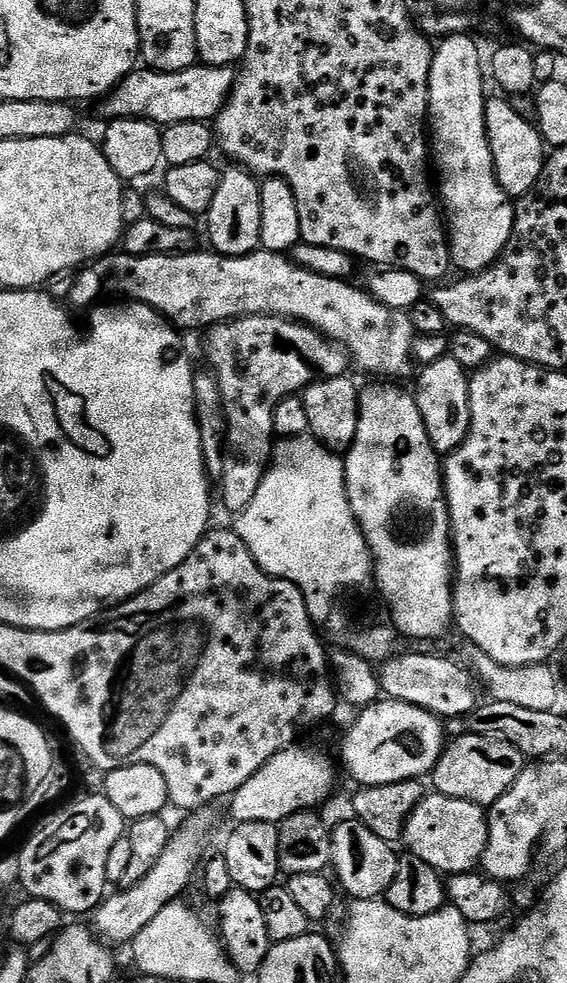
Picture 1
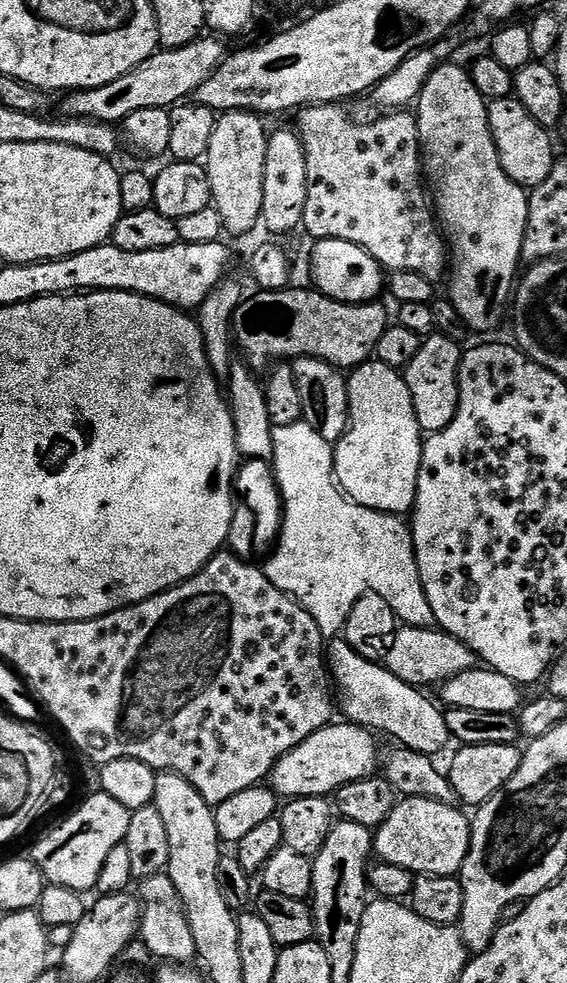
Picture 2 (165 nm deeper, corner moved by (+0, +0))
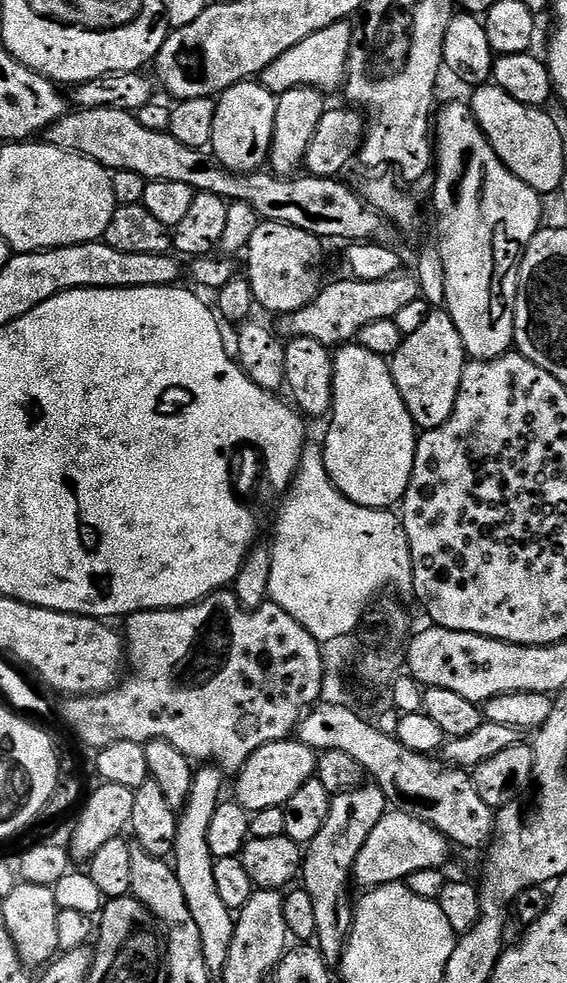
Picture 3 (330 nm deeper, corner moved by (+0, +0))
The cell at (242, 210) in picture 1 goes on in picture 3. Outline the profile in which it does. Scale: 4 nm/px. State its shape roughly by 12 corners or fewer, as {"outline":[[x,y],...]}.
{"outline":[[255,79],[221,92],[210,151],[231,172],[268,164],[277,97]]}

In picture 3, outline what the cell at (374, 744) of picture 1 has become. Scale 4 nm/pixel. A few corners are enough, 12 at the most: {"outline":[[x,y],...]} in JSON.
{"outline":[[295,738],[254,753],[235,777],[249,814],[281,807],[315,777]]}

